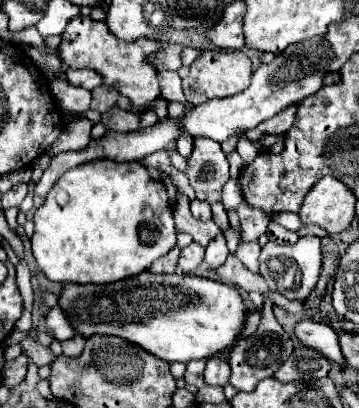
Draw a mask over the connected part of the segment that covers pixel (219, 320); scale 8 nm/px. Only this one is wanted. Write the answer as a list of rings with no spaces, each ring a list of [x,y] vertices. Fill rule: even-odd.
[[[142,272],[138,276],[114,284],[66,284],[58,304],[62,306],[64,314],[78,330],[78,334],[82,334],[84,338],[90,338],[92,334],[120,336],[142,346],[144,350],[152,352],[154,356],[166,362],[184,362],[184,364],[190,360],[208,360],[220,352],[234,348],[234,344],[242,334],[248,314],[248,308],[234,286],[190,274],[178,276],[178,274]]]

